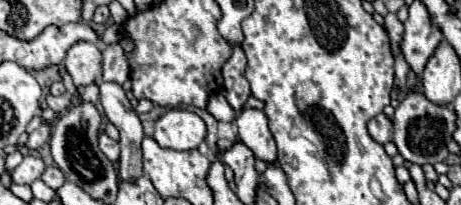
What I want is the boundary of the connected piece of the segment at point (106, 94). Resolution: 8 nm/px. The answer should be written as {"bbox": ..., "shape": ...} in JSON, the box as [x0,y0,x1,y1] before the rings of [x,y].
{"bbox":[99,82,143,182],"shape":[[[99,82],[101,90],[101,104],[111,124],[117,126],[121,132],[119,144],[121,144],[121,160],[119,160],[119,178],[125,182],[133,182],[143,176],[141,168],[141,140],[143,124],[139,116],[133,112],[123,86],[117,86],[113,82]]]}

